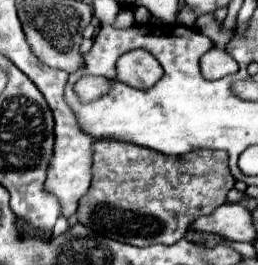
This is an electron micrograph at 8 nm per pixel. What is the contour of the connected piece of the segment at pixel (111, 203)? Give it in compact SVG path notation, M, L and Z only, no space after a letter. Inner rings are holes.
M114 140L96 142L92 150L92 186L80 200L78 222L98 234L104 234L106 238L134 246L178 242L184 238L190 222L194 222L198 216L208 216L222 206L228 190L232 190L236 184L228 168L228 154L222 150L196 150L184 156L166 156Z

